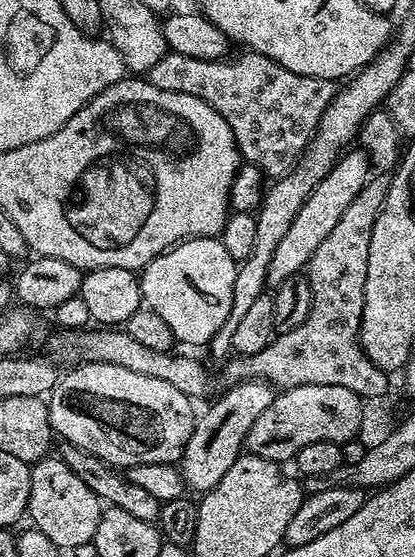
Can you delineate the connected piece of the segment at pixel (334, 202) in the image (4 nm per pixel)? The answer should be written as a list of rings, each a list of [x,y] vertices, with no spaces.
[[[354,148],[343,152],[342,156],[334,162],[332,171],[328,171],[328,175],[324,175],[324,179],[320,179],[320,183],[316,183],[316,187],[308,195],[304,207],[300,207],[300,211],[296,211],[296,219],[292,219],[292,227],[288,227],[288,235],[284,235],[284,239],[280,239],[276,252],[272,254],[272,263],[268,267],[266,276],[266,280],[271,286],[277,287],[284,279],[299,276],[309,266],[316,247],[320,247],[320,243],[324,243],[324,239],[328,239],[328,234],[336,228],[336,223],[340,223],[340,215],[344,215],[344,211],[348,211],[348,207],[352,207],[352,199],[356,199],[356,195],[360,195],[360,191],[370,180],[372,162],[361,148]]]

